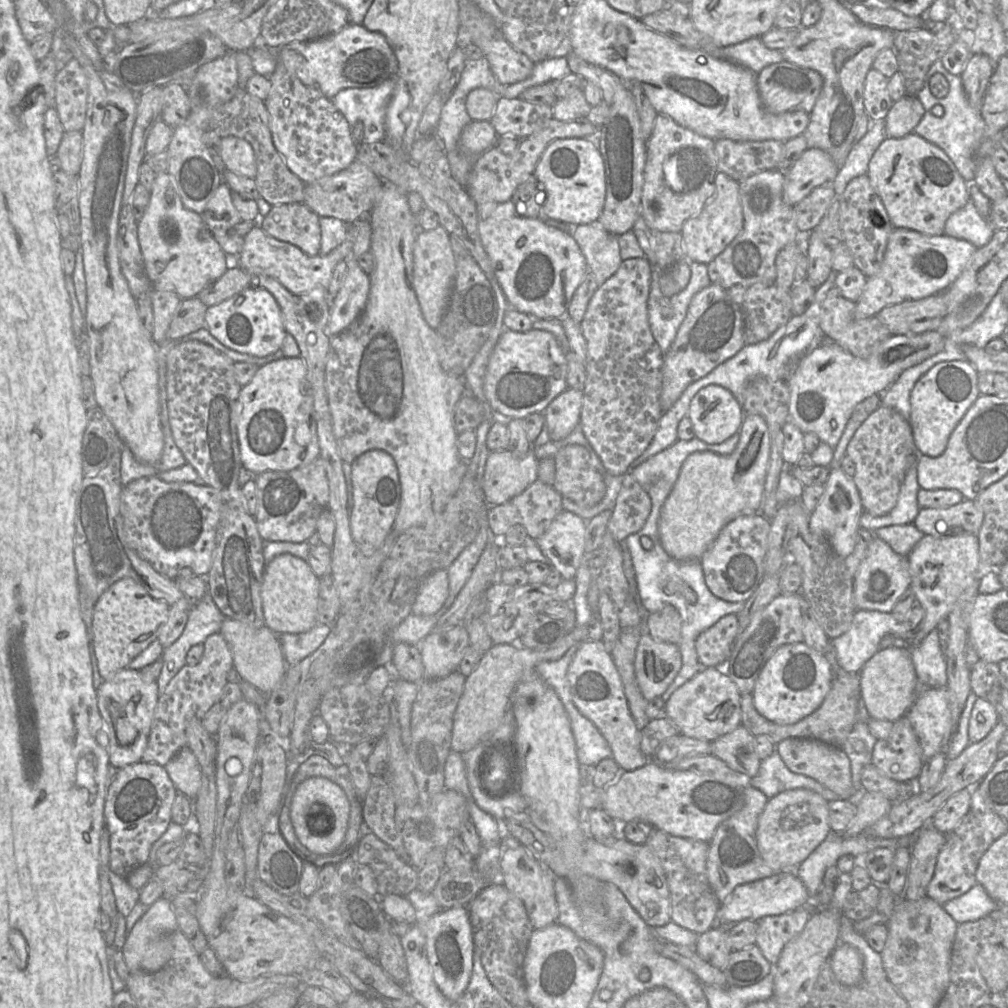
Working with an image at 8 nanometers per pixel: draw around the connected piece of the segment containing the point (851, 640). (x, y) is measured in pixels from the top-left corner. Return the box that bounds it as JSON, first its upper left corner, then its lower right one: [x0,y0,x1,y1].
[829,609,915,673]

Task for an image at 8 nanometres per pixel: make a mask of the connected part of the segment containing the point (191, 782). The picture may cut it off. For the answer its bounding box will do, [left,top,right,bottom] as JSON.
[164,745,202,800]

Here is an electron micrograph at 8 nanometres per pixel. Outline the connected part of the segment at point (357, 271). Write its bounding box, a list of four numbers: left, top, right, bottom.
[328,261,370,336]

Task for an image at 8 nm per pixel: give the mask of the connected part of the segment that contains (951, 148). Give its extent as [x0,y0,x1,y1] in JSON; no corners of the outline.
[913,59,984,183]

